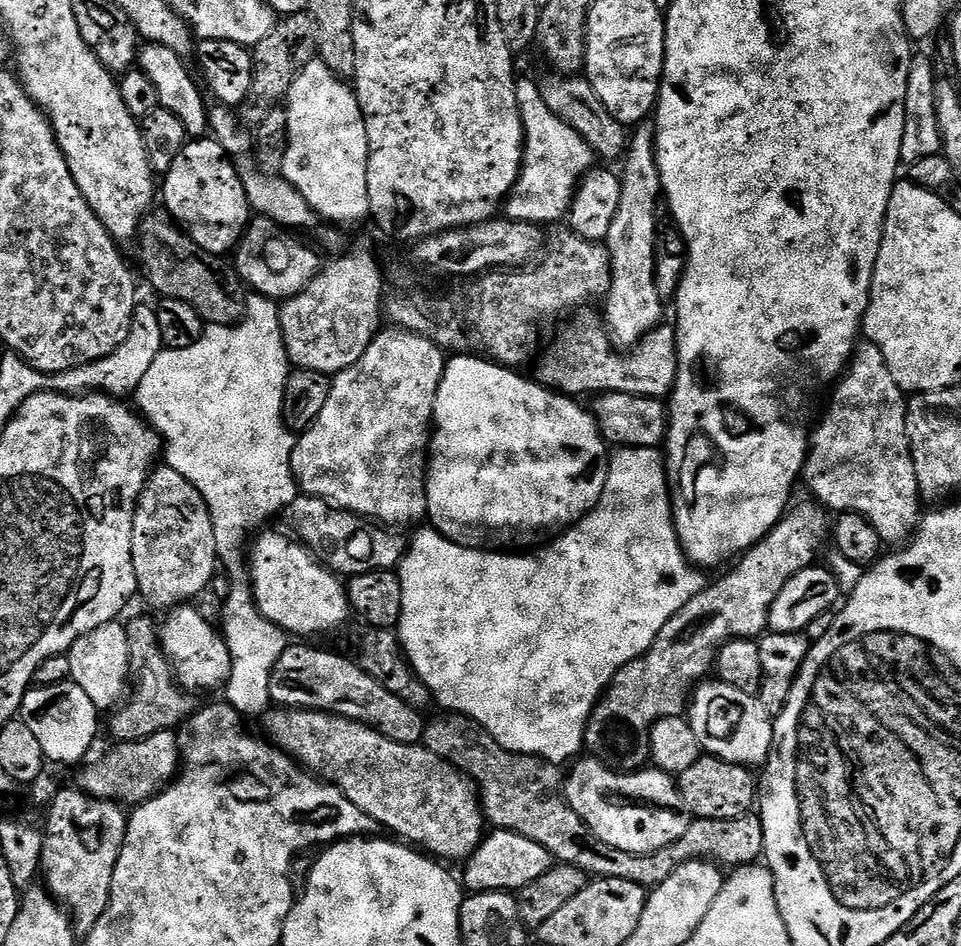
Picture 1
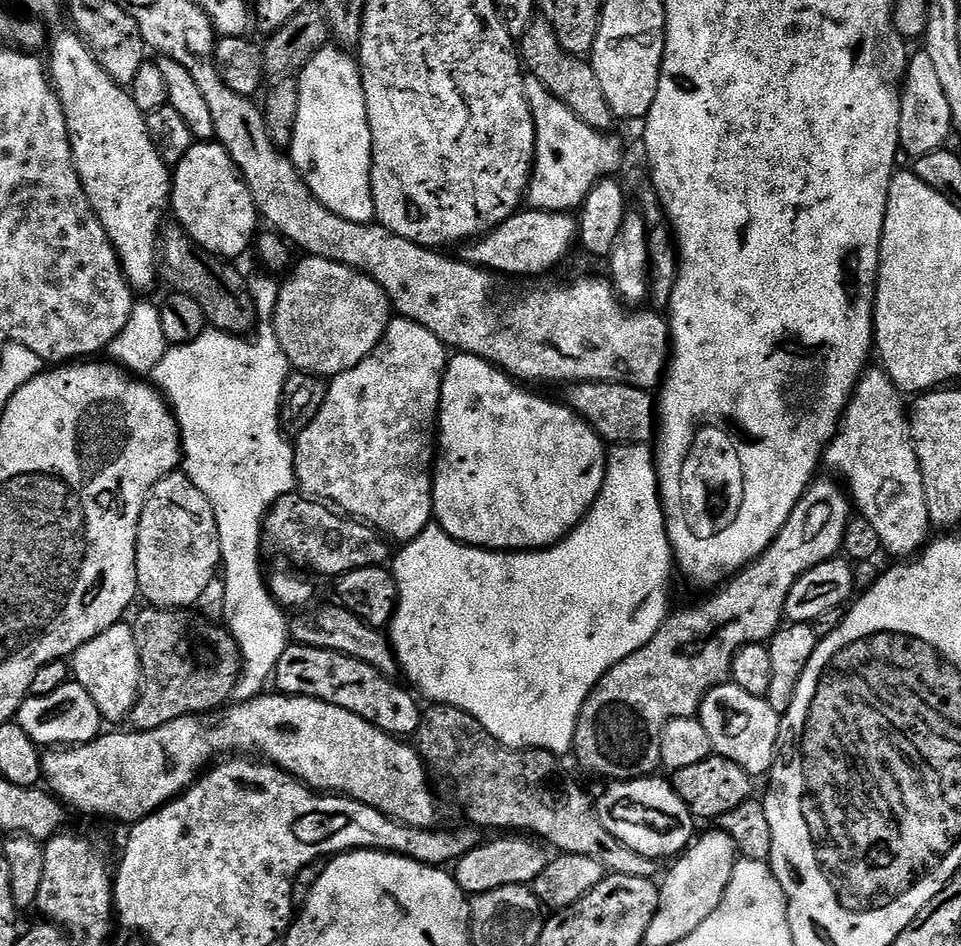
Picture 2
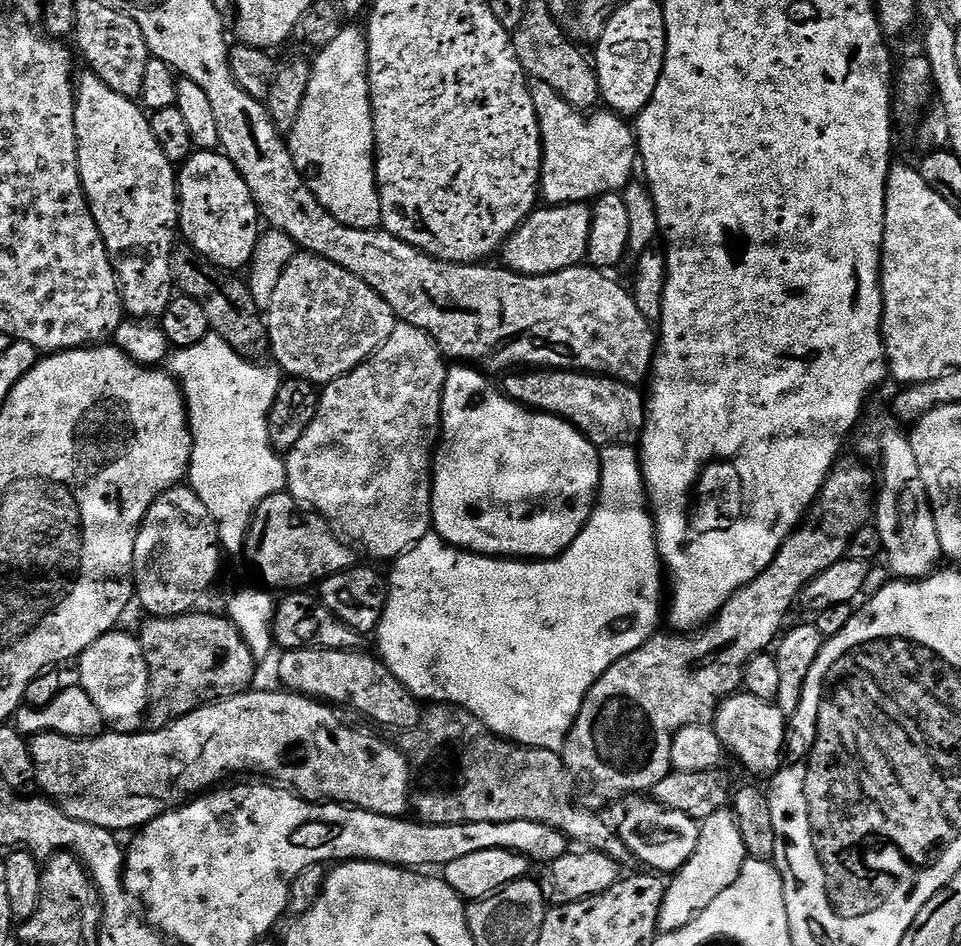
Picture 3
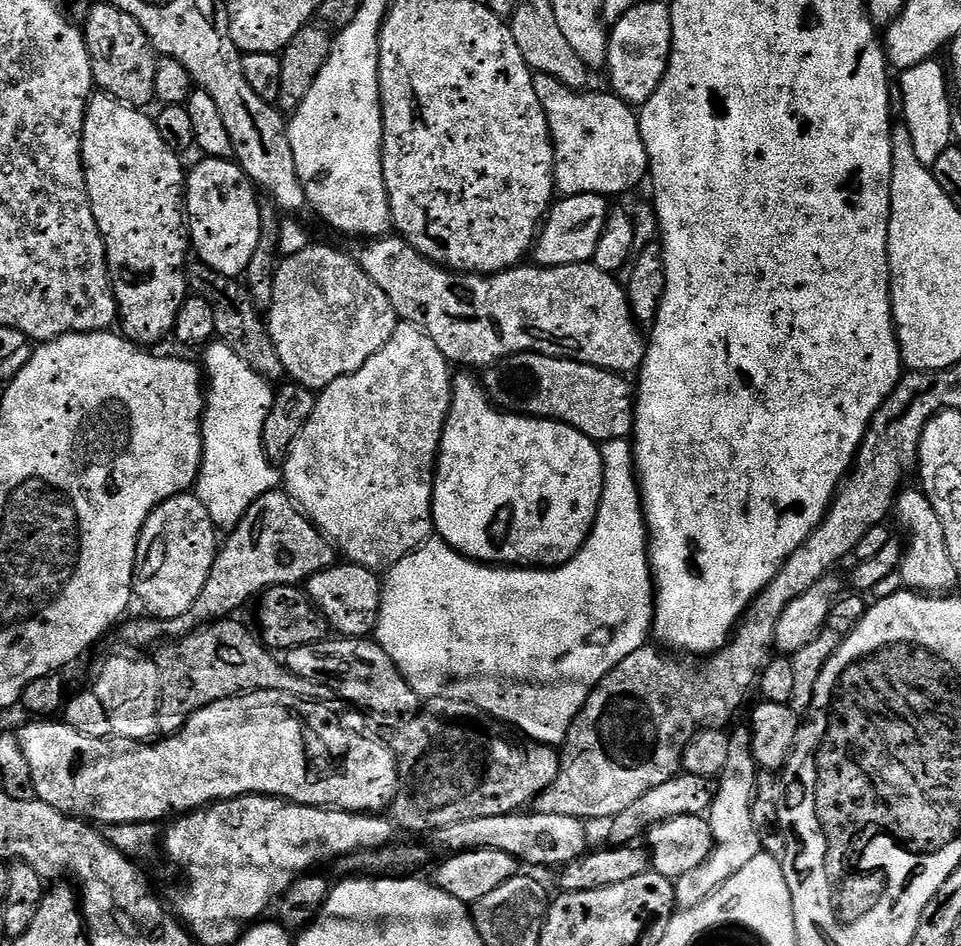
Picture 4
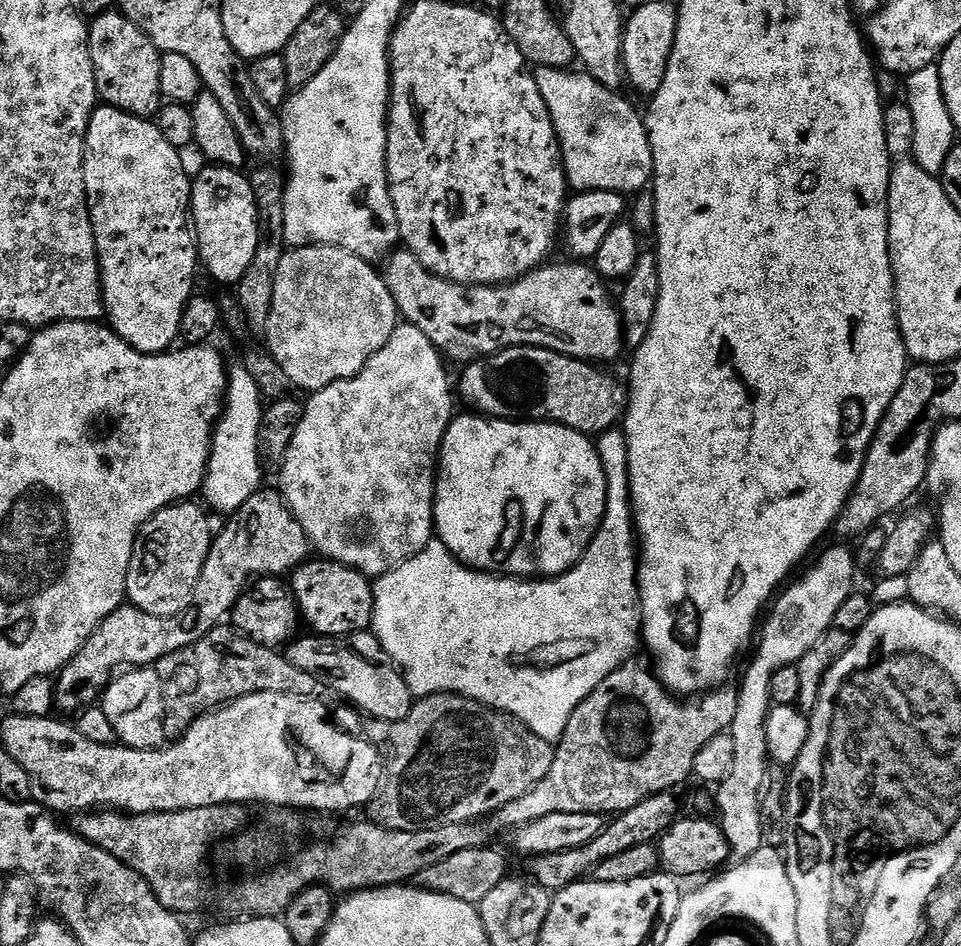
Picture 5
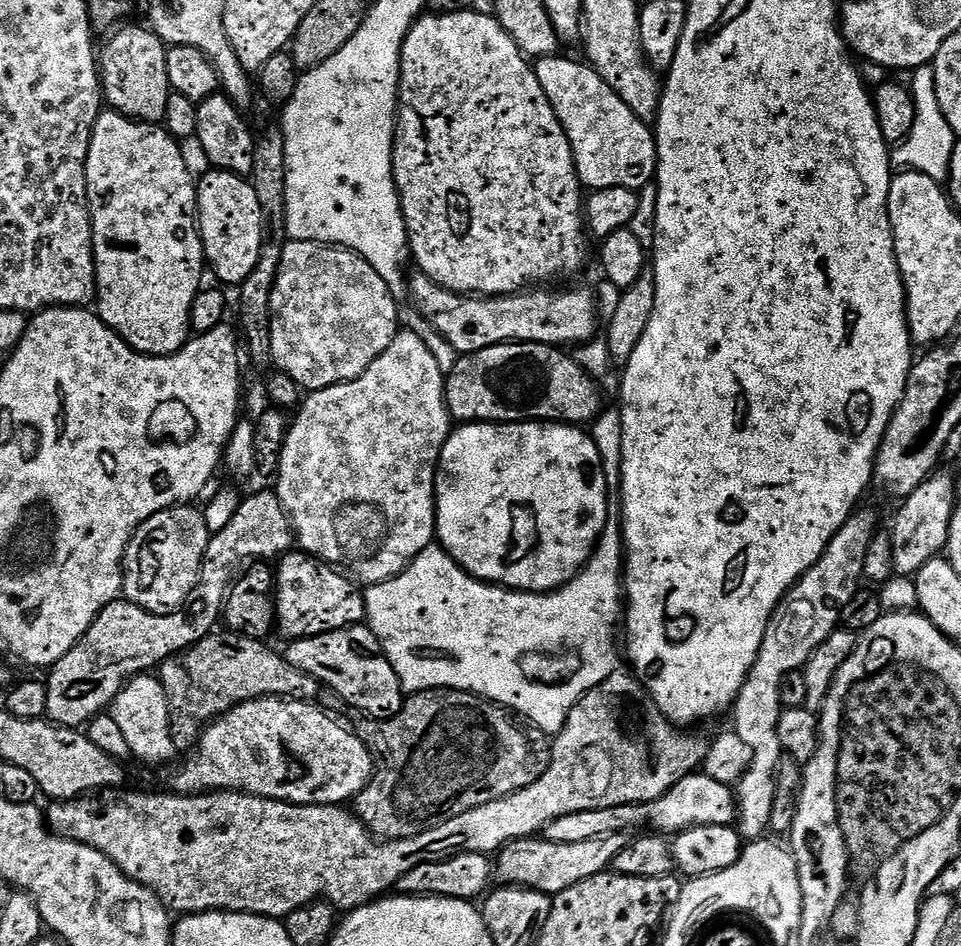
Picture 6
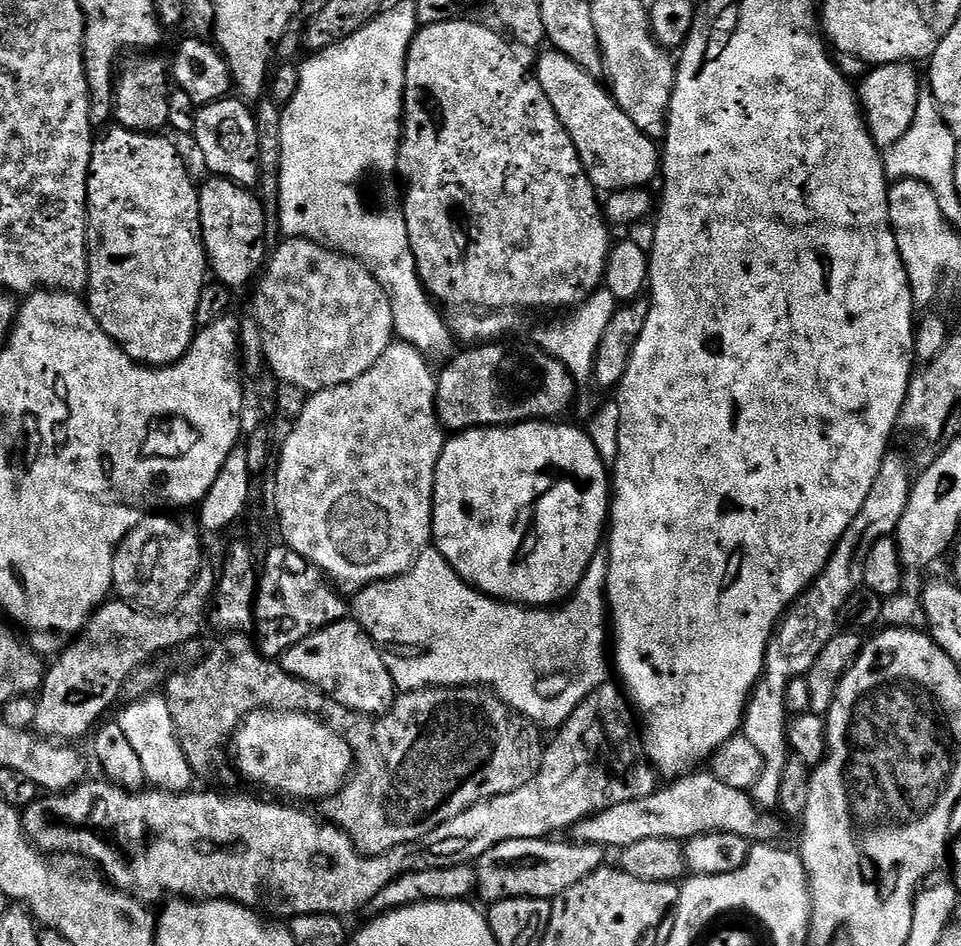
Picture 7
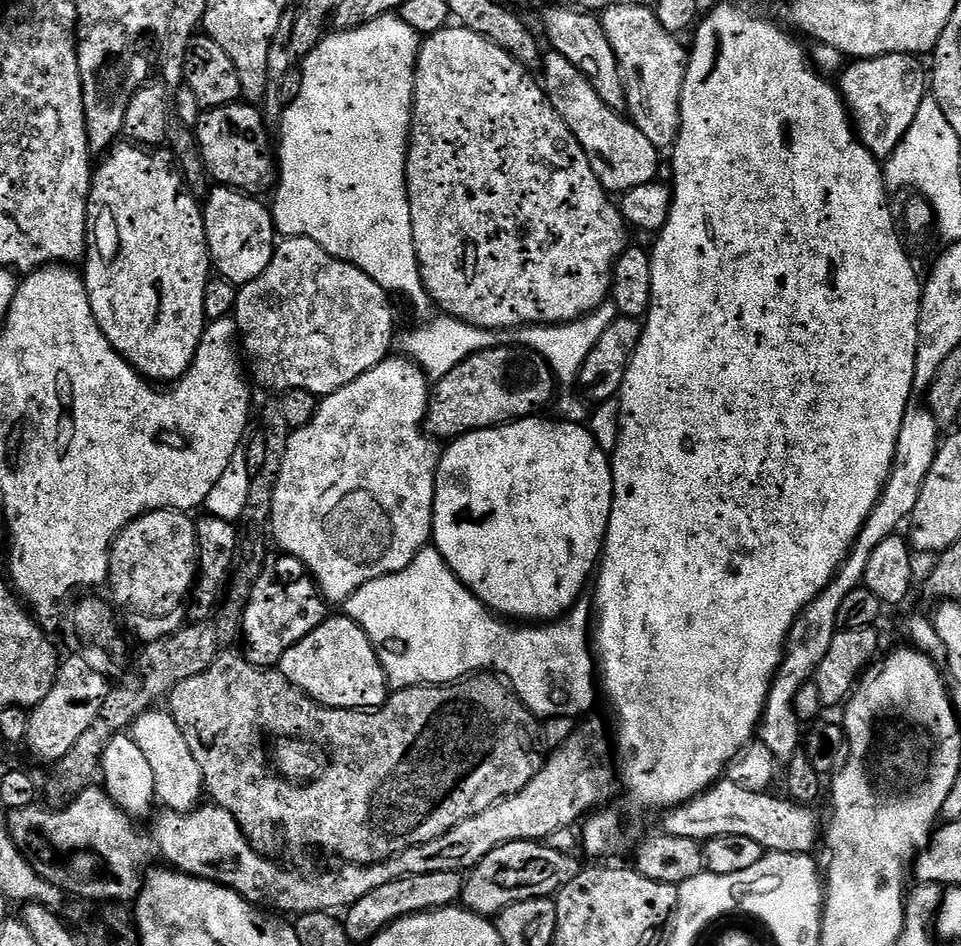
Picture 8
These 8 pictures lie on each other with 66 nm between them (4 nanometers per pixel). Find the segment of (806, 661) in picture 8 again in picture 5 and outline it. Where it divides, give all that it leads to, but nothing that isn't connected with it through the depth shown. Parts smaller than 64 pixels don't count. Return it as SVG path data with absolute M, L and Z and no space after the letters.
M848 548L828 549L797 584L789 583L775 597L767 613L768 621L766 616L759 629L758 643L755 645L756 657L753 658L752 665L745 670L740 684L738 683L738 710L734 713L734 722L730 729L734 742L734 766L732 773L720 781L720 793L717 794L716 800L714 796L715 807L716 804L720 807L720 829L724 831L731 855L737 861L743 862L750 858L766 844L760 805L762 793L766 788L764 779L768 776L768 764L770 765L766 746L766 722L773 707L770 698L770 678L774 678L778 670L795 666L804 657L806 650L810 650L810 646L814 646L814 642L818 642L822 634L832 629L835 615L857 587L856 568L858 569L858 560L853 549L852 552Z

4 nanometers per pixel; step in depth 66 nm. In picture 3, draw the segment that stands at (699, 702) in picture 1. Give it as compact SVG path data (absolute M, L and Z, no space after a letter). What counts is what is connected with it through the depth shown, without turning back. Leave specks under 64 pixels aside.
M747 694L727 696L716 709L714 727L725 749L731 755L733 752L754 775L768 778L780 771L785 759L784 739L790 733L790 728L783 710L777 708L773 701Z

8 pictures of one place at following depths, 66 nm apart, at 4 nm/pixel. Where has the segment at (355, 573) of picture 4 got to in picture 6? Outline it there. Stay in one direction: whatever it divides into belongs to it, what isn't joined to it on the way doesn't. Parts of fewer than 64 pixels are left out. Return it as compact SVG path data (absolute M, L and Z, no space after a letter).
M300 550L289 552L275 565L274 599L276 628L288 642L323 632L353 628L366 620L361 585L341 569Z

